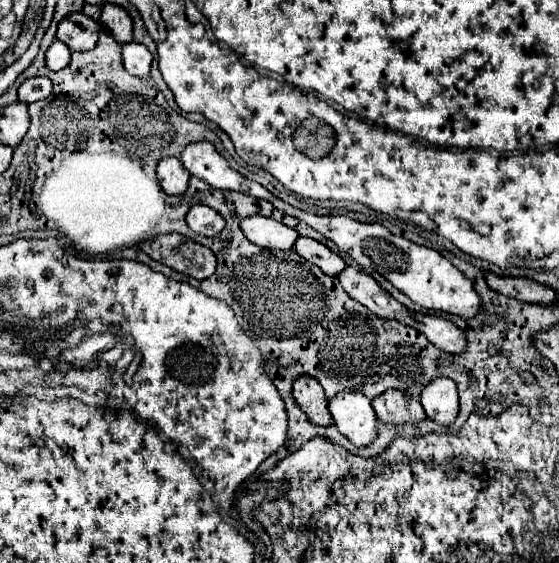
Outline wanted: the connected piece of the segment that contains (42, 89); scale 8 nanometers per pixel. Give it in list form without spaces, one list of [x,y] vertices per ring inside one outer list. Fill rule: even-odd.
[[[45,76],[39,78],[29,78],[19,86],[19,100],[25,104],[43,100],[51,94],[51,80]]]

